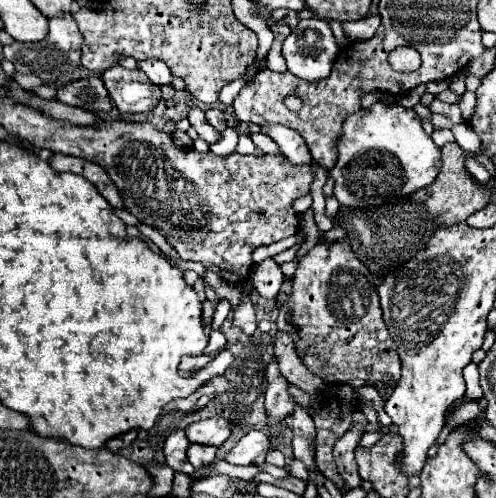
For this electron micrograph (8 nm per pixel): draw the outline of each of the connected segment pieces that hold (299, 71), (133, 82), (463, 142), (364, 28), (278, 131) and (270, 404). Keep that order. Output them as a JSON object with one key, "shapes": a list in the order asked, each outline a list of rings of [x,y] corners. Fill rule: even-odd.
{"shapes":[[[[309,18],[309,20],[299,20],[299,24],[291,30],[291,34],[283,42],[283,56],[287,60],[289,72],[303,80],[321,80],[327,78],[331,72],[331,66],[339,54],[339,46],[335,42],[335,36],[329,28],[329,24],[321,18]]],[[[113,66],[103,72],[103,84],[121,114],[149,112],[161,100],[161,88],[151,84],[145,72]]],[[[448,122],[447,127],[455,134],[455,140],[463,150],[475,154],[475,150],[479,150],[479,136],[467,125],[466,123],[452,124]]],[[[367,16],[365,20],[346,21],[341,24],[343,30],[347,32],[347,36],[351,38],[352,42],[365,41],[375,36],[377,28],[381,24],[381,16]]],[[[265,124],[263,134],[271,136],[277,142],[279,150],[291,164],[311,164],[313,162],[305,140],[293,128],[287,128],[283,124]]],[[[277,362],[269,364],[267,368],[267,378],[269,378],[269,386],[265,392],[265,408],[267,408],[267,416],[281,422],[287,414],[293,412],[295,400],[289,396],[287,392],[287,380],[281,376]]]]}

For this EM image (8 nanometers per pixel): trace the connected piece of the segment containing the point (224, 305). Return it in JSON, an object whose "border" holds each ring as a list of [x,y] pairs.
{"border":[[[222,299],[218,302],[213,317],[213,322],[211,324],[212,330],[220,329],[230,311],[231,305],[228,300]]]}

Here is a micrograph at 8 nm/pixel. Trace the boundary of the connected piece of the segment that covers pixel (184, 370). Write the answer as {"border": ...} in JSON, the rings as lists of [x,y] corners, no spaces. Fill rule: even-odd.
{"border":[[[213,352],[213,354],[201,354],[197,358],[189,358],[189,356],[183,356],[181,358],[181,364],[179,364],[179,372],[181,376],[195,376],[199,370],[203,370],[219,352]]]}

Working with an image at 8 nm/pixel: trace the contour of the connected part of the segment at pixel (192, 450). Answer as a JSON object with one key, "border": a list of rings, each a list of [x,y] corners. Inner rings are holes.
{"border":[[[191,444],[187,450],[189,462],[193,464],[193,468],[201,468],[207,466],[215,460],[217,456],[217,448],[215,446],[203,446],[203,444]]]}

